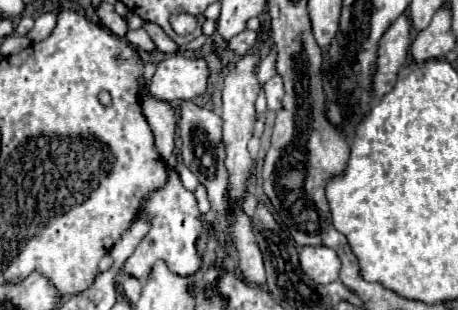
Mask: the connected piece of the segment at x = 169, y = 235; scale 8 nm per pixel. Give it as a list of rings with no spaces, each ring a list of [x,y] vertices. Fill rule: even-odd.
[[[168,168],[168,182],[156,188],[154,192],[150,192],[144,204],[150,204],[150,230],[138,244],[136,252],[126,260],[122,268],[124,274],[146,278],[146,274],[150,274],[150,266],[154,266],[156,260],[164,260],[170,266],[170,270],[182,276],[194,274],[198,268],[202,268],[206,260],[196,256],[196,246],[194,246],[198,234],[202,234],[202,222],[198,222],[200,210],[194,194],[182,186],[178,174],[174,174]]]

